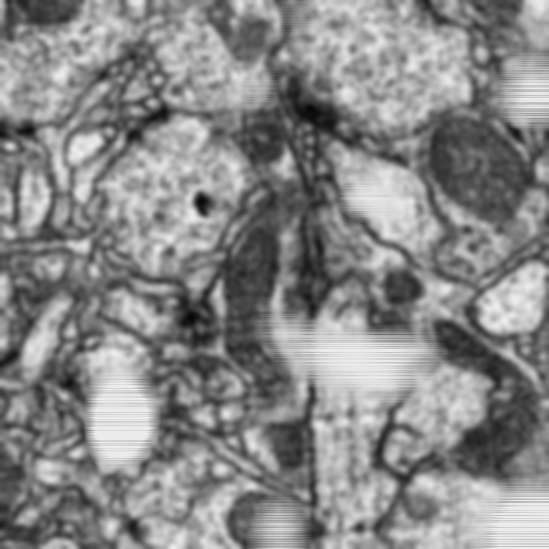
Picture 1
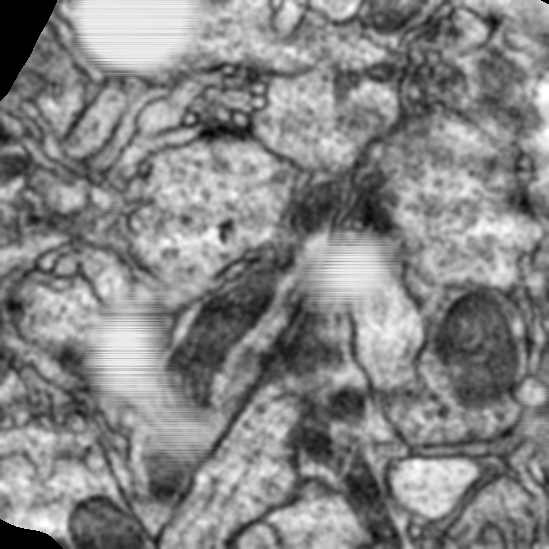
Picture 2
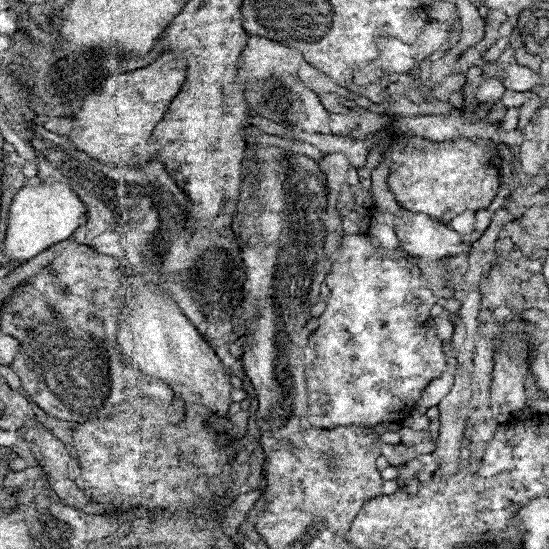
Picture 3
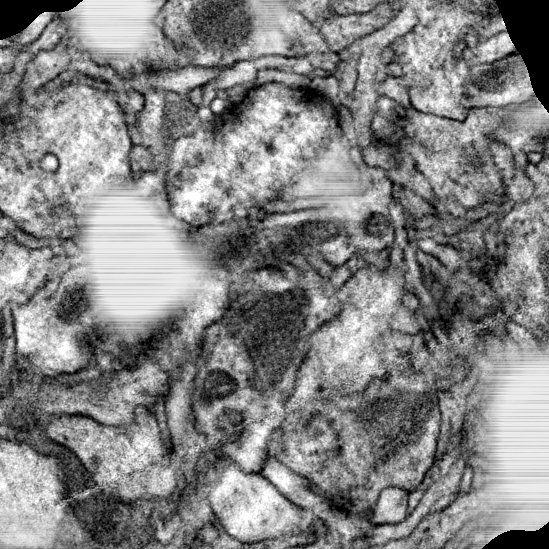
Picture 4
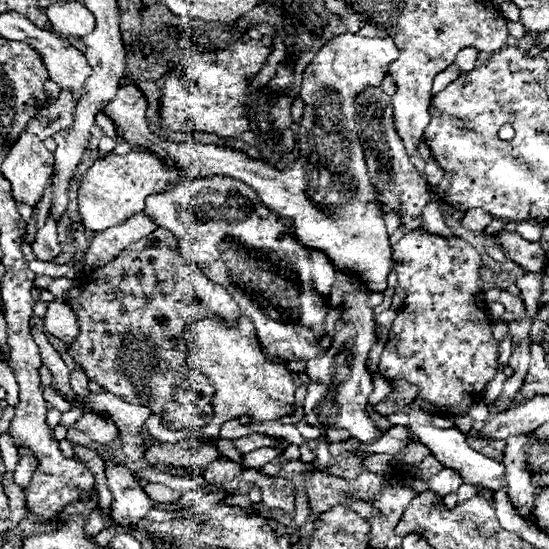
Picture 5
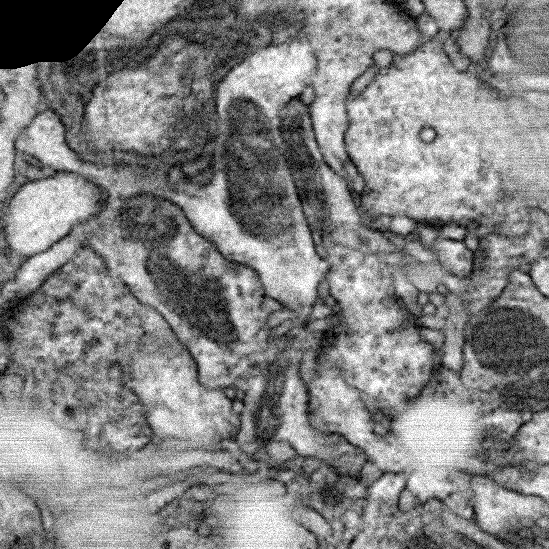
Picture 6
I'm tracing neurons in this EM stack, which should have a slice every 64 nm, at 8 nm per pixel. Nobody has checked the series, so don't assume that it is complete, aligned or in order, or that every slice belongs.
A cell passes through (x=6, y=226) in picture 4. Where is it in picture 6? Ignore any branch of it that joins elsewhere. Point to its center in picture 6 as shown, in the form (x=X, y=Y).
(x=382, y=58)

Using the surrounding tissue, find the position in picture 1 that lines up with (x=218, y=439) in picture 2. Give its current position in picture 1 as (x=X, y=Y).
(x=309, y=383)

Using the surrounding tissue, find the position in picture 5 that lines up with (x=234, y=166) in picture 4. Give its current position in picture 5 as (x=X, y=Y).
(x=435, y=301)

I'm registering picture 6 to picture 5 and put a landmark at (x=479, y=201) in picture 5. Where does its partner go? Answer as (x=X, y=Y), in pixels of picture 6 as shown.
(x=402, y=204)

